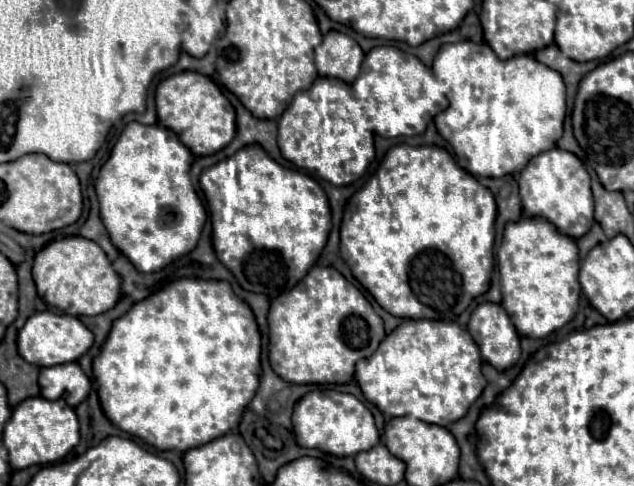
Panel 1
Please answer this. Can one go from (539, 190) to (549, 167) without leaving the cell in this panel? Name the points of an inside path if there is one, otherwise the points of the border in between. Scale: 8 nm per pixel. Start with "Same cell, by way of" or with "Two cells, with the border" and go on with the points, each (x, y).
Same cell, by way of (548, 180)

